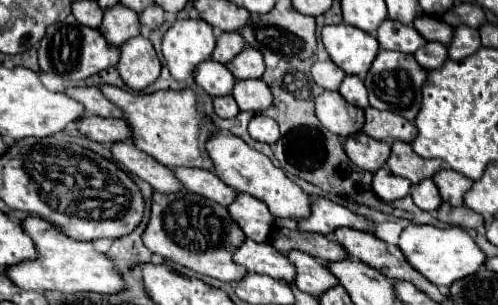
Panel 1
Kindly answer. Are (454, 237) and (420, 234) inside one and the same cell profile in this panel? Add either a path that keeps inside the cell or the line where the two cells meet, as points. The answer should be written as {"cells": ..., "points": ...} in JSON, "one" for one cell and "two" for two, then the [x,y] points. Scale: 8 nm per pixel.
{"cells":"one","points":[[432,246]]}

